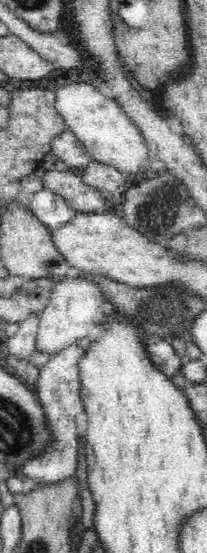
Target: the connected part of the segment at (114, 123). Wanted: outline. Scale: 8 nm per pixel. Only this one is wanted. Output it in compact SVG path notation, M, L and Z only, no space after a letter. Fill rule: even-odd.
M86 80L81 83L67 83L67 85L63 85L63 87L57 87L57 89L55 89L55 93L57 93L57 103L54 103L54 109L57 110L58 117L61 117L62 121L65 122L66 129L71 130L77 136L77 139L86 147L86 150L89 152L91 159L116 167L122 173L136 173L137 175L134 179L136 179L137 181L139 179L142 179L143 177L150 177L148 173L145 176L139 175L141 171L145 171L147 167L150 169L151 172L151 162L148 161L149 150L151 149L150 144L142 136L140 129L128 118L128 115L122 110L122 107L117 103L117 101L111 98L107 99L107 97L103 97L102 94L97 92L97 89L95 88L95 83L91 83Z

